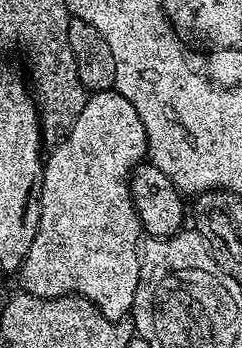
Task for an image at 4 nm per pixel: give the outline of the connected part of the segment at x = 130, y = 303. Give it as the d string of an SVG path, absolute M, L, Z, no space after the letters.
M117 90L95 92L87 99L84 110L80 110L76 126L59 144L53 145L51 152L54 153L45 157L42 169L42 209L36 238L32 238L32 250L28 250L20 269L21 291L40 298L83 296L101 310L104 318L125 321L134 310L142 265L140 241L144 233L130 197L129 175L148 156L144 122L140 122L136 106Z

